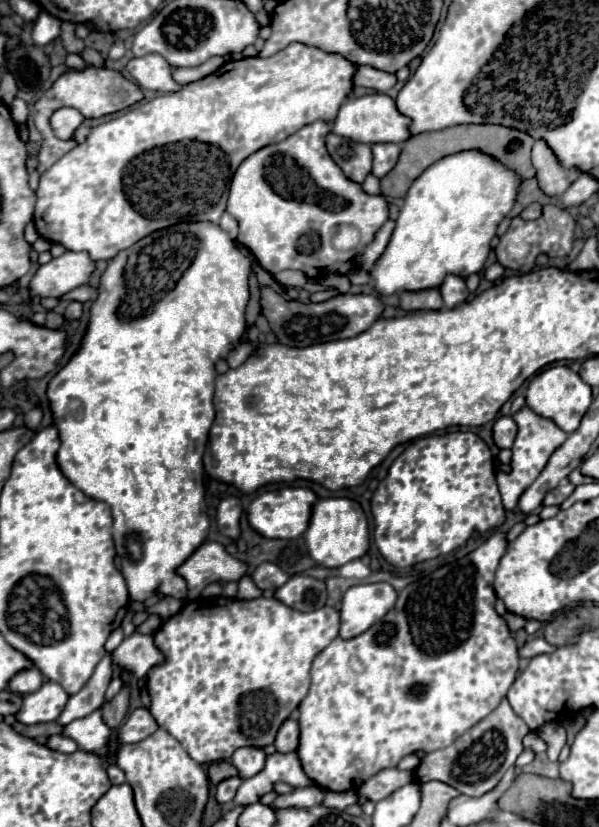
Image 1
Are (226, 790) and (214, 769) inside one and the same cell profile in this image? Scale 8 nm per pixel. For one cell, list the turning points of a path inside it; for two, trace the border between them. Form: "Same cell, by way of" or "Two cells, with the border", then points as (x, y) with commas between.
Two cells, with the border (215, 786), (217, 784), (220, 784), (223, 780), (228, 780), (229, 778), (234, 778), (235, 776), (238, 776)

